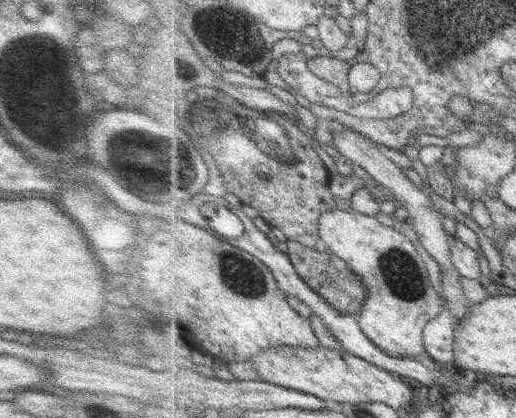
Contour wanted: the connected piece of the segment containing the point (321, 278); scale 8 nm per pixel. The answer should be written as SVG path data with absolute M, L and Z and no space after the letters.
M288 240L289 258L295 264L303 279L311 284L334 308L343 314L358 314L365 305L367 288L365 282L355 273L345 260L334 254L312 250L301 242Z

